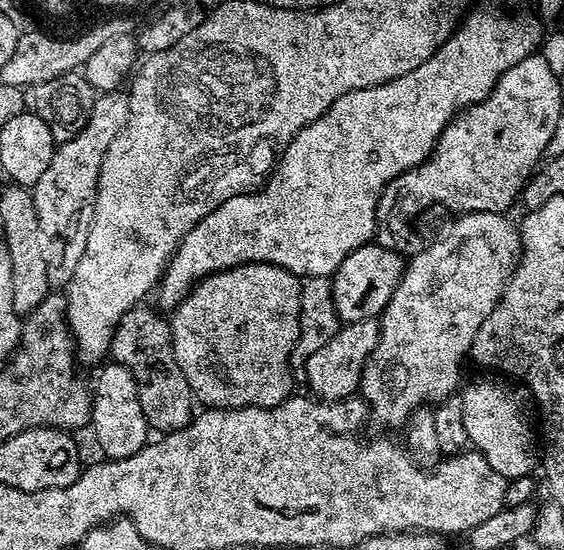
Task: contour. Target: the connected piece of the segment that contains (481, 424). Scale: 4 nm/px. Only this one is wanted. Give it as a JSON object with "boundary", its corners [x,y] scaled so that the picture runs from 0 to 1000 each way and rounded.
{"boundary":[[[878,687],[885,691],[842,691],[828,707],[823,704],[819,707],[817,718],[821,722],[821,751],[824,753],[824,782],[828,784],[828,798],[832,802],[833,813],[840,820],[853,824],[860,833],[860,840],[867,840],[867,847],[874,847],[874,855],[881,855],[881,862],[902,873],[915,873],[926,865],[940,865],[950,856],[952,851],[952,815],[949,822],[949,793],[952,800],[952,771],[941,765],[941,749],[934,744],[934,727],[938,735],[938,713],[933,704],[922,702],[918,696],[908,695],[899,687]]]}

